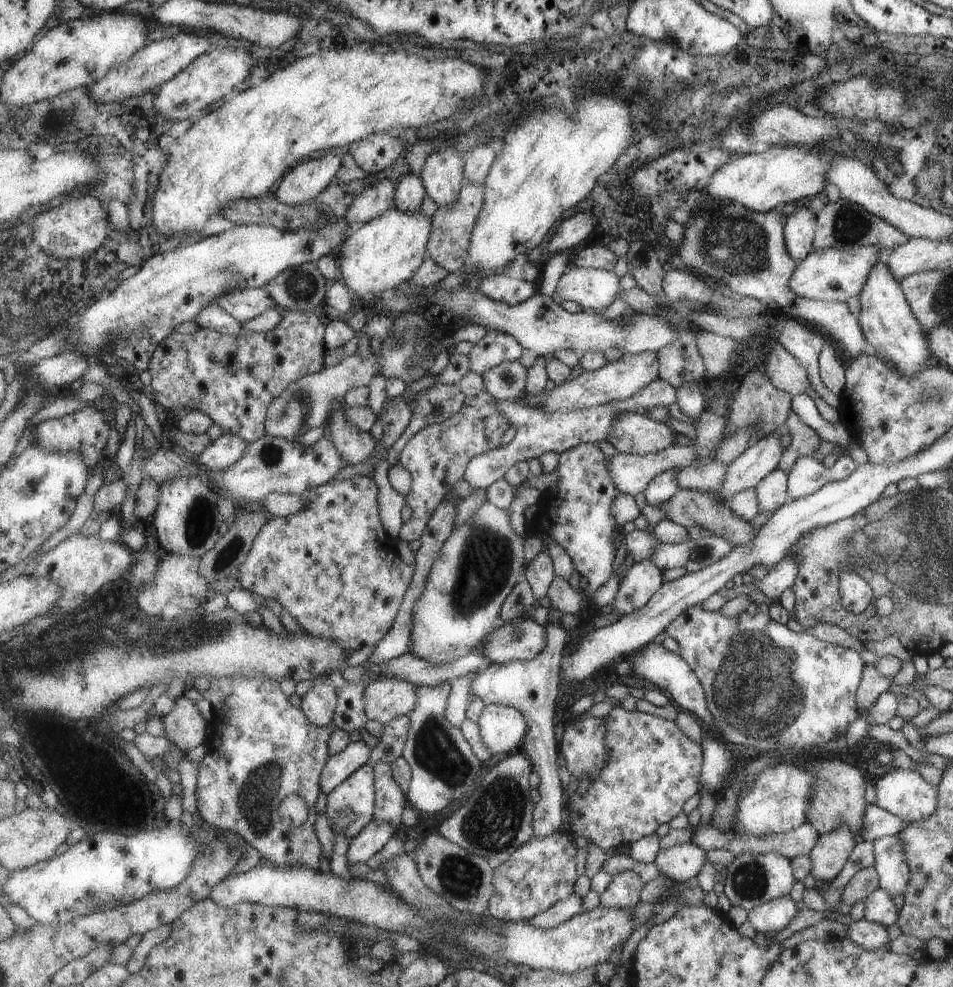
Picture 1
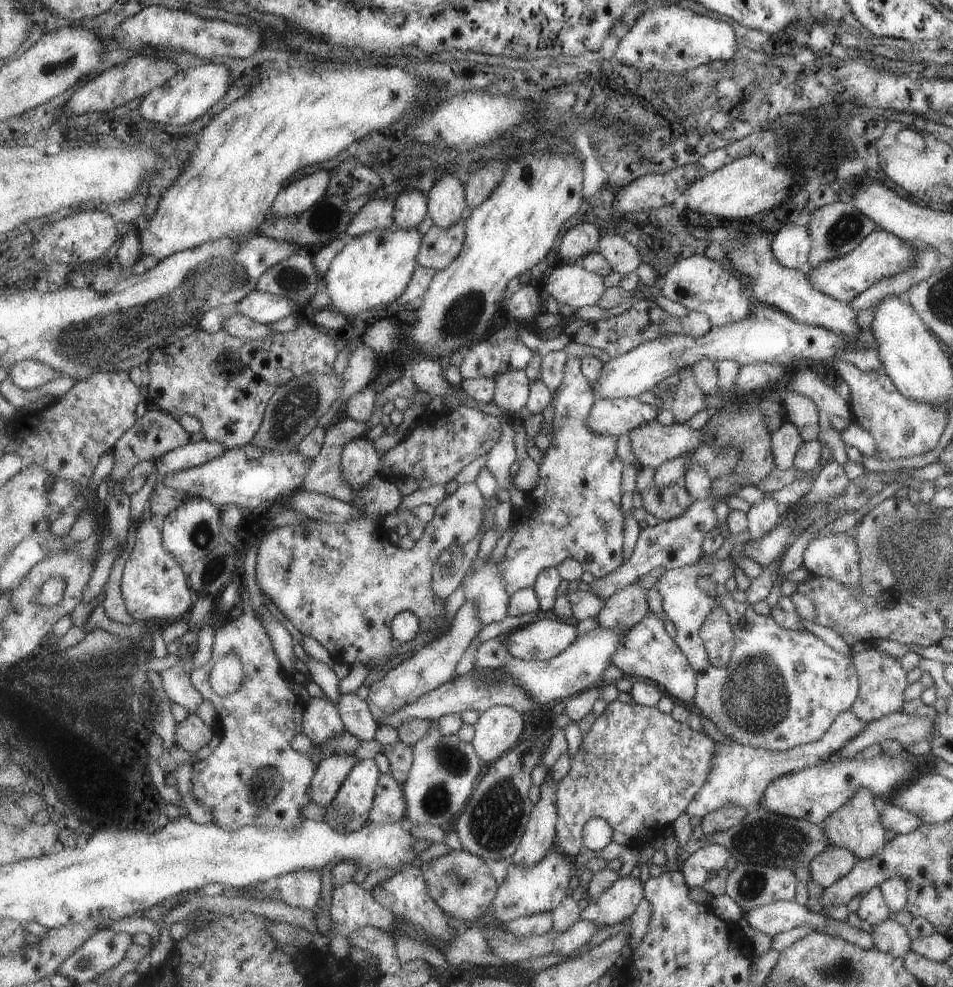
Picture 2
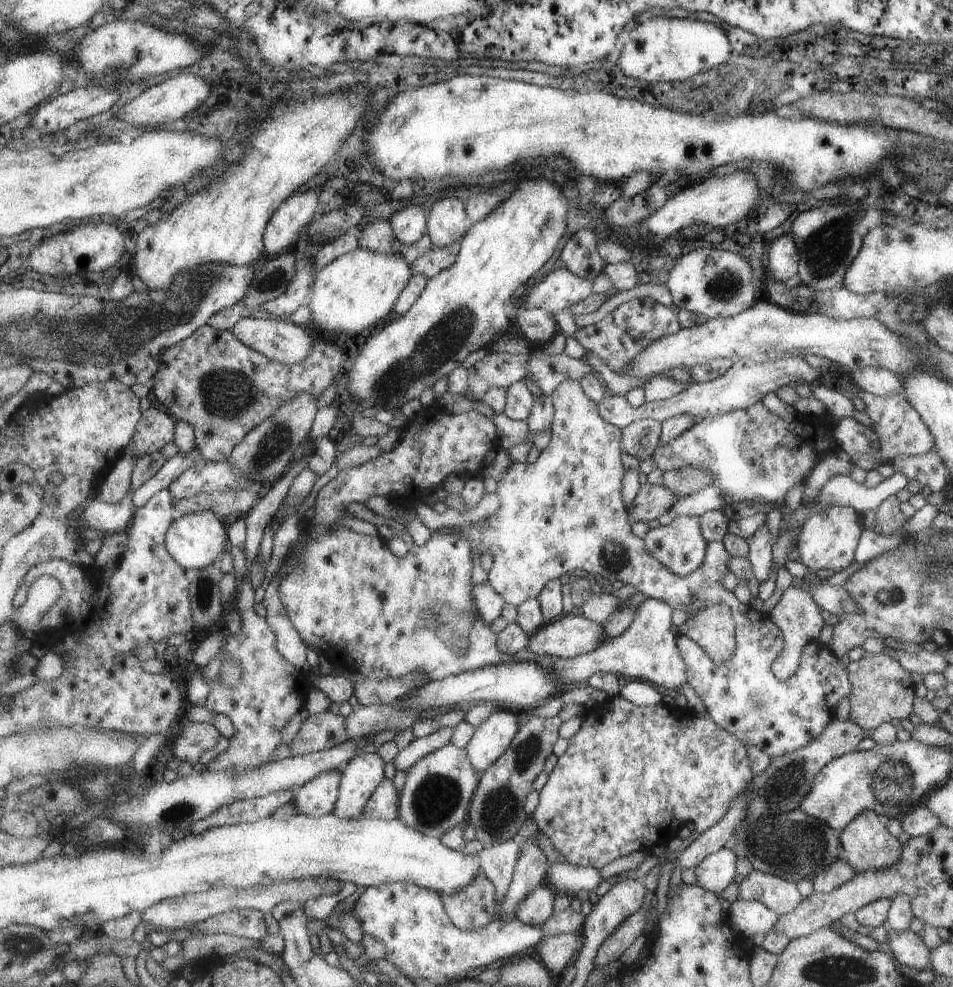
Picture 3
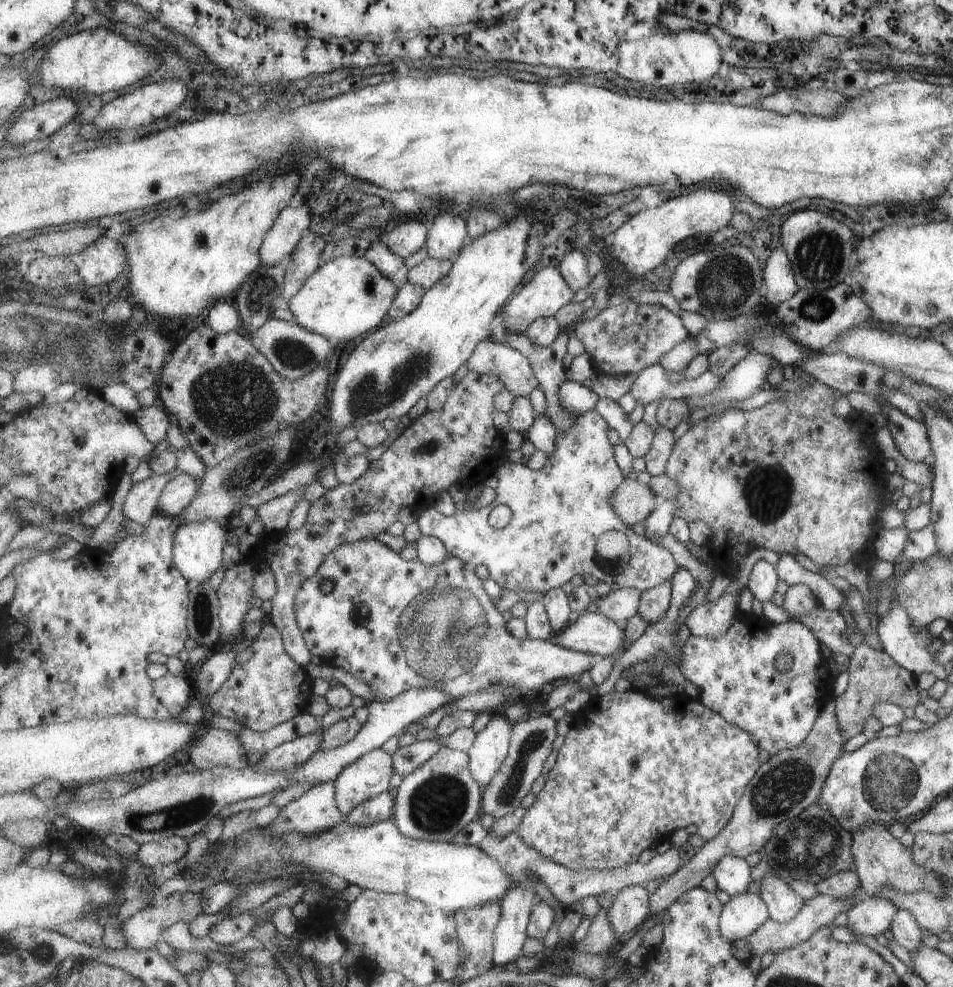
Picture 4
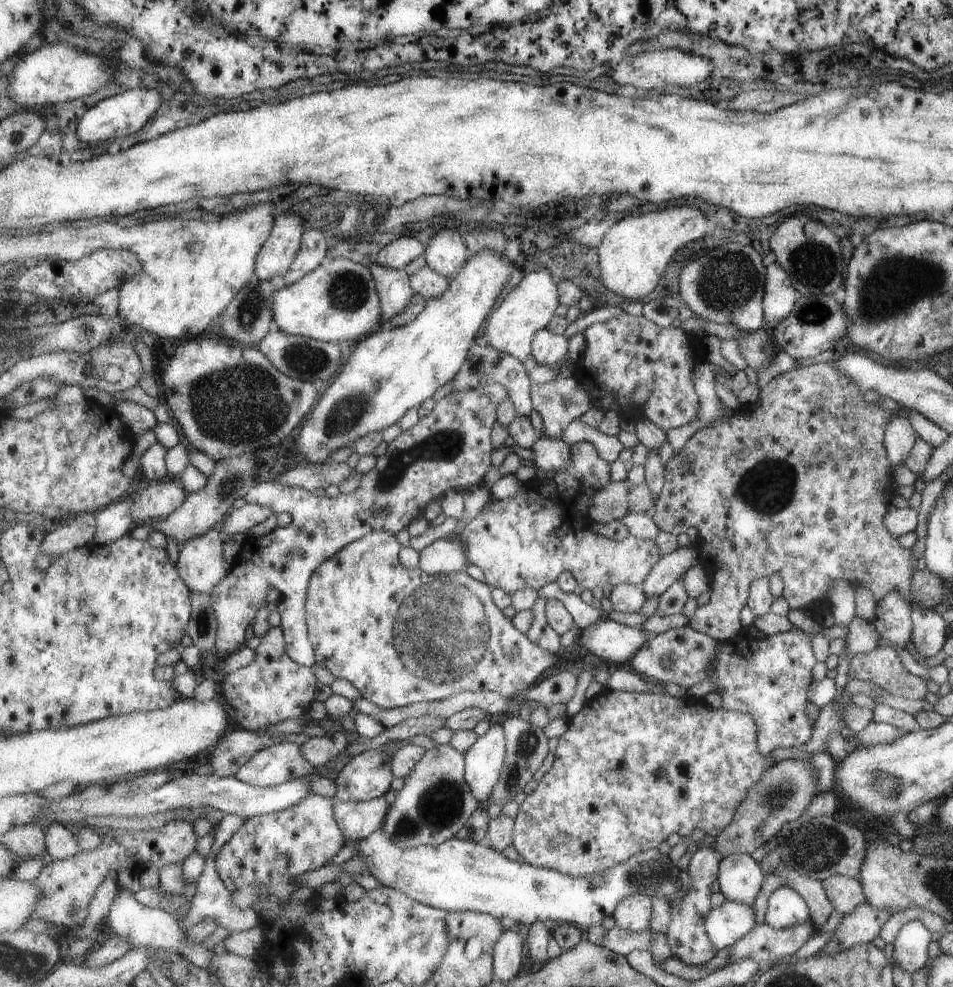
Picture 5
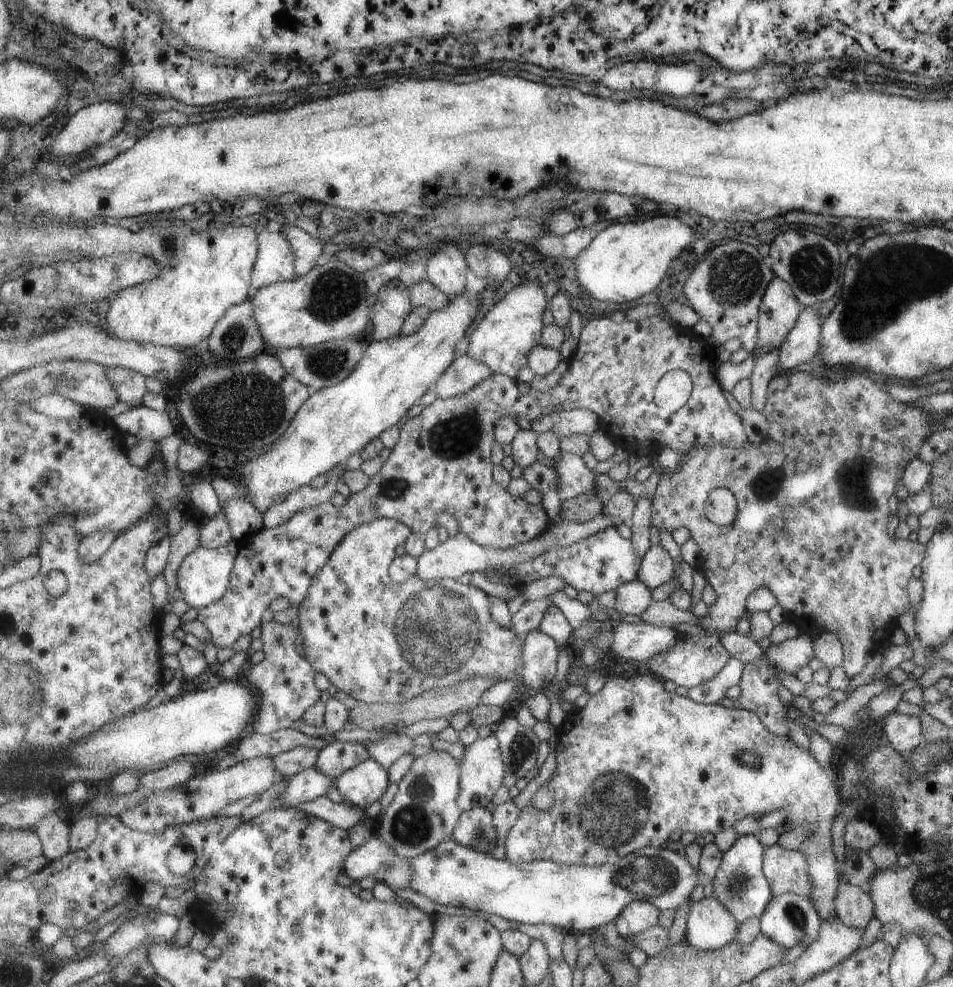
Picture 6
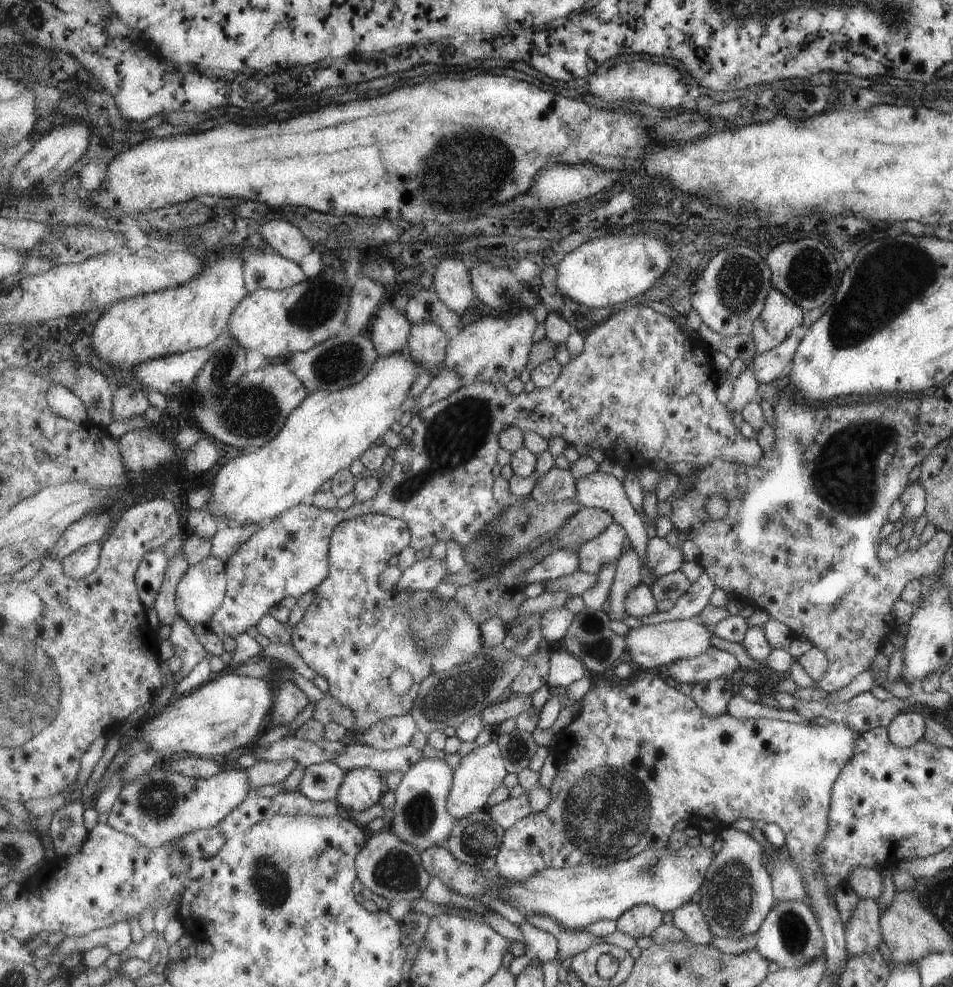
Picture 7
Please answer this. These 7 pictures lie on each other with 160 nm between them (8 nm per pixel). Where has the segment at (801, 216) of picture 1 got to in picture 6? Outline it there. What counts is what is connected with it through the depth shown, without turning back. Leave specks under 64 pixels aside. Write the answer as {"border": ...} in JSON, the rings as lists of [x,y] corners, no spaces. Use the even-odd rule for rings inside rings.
{"border":[[[773,278],[773,282],[769,282],[760,301],[759,329],[752,354],[753,361],[767,350],[778,350],[793,328],[800,308],[787,282],[779,278]]]}

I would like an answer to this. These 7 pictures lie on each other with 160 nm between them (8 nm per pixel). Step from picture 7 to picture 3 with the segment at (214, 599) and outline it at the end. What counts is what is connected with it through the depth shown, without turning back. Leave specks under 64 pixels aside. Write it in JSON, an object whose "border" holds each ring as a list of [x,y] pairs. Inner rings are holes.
{"border":[[[212,510],[186,514],[169,527],[166,545],[173,558],[176,558],[185,570],[196,571],[215,563],[221,552],[227,551],[230,546],[228,526],[222,517]]]}

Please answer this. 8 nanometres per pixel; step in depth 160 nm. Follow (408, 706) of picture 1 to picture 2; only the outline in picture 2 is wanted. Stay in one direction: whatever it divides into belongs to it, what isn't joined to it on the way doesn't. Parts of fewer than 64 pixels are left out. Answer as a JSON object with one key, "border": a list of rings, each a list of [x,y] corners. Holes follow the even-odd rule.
{"border":[[[465,600],[456,613],[450,629],[432,643],[418,650],[411,658],[391,669],[381,680],[373,683],[365,693],[372,713],[378,722],[386,716],[395,714],[405,705],[413,704],[428,692],[437,690],[446,682],[455,680],[455,668],[469,648],[471,640],[479,634],[485,625],[478,616],[476,601]]]}

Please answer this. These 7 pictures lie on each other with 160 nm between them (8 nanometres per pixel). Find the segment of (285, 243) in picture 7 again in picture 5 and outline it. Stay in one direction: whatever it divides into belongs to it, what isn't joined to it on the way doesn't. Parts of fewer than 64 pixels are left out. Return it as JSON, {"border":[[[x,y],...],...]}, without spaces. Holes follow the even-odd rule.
{"border":[[[309,229],[304,232],[300,252],[293,261],[289,272],[282,278],[282,285],[293,285],[306,274],[313,272],[327,260],[329,244],[326,234],[319,229]]]}

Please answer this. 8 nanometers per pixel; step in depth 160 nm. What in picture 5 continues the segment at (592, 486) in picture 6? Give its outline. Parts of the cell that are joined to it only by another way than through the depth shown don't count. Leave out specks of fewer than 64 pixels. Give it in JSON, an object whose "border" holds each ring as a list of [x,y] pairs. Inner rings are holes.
{"border":[[[545,434],[532,446],[533,462],[548,473],[560,471],[572,461],[572,448],[565,439],[556,439]]]}

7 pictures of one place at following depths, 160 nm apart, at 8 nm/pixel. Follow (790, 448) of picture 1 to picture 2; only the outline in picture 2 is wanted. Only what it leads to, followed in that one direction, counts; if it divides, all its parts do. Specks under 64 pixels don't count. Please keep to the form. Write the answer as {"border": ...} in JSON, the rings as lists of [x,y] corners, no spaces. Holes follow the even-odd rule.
{"border":[[[784,392],[783,404],[786,410],[785,421],[797,429],[802,443],[806,440],[817,440],[818,412],[815,403],[807,397]]]}

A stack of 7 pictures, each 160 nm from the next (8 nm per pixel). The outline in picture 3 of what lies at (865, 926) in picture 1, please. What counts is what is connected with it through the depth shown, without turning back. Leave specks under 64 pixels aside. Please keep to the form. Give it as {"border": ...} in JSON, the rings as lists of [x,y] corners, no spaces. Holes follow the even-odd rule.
{"border":[[[909,929],[899,931],[886,930],[886,943],[893,953],[893,957],[911,968],[921,970],[931,968],[930,950],[925,946],[922,938]]]}

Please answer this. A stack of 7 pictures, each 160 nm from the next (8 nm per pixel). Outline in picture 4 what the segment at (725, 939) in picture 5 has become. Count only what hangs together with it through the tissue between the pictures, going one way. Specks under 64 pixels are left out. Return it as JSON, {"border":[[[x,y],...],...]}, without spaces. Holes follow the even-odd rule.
{"border":[[[753,893],[734,896],[724,905],[720,916],[720,931],[730,940],[748,936],[768,918],[763,899]]]}

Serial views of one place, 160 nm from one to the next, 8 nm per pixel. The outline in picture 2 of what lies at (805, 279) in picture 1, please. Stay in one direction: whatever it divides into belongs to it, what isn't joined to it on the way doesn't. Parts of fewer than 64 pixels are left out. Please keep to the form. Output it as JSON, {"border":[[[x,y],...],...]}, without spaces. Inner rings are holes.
{"border":[[[877,228],[863,238],[851,252],[832,258],[831,261],[820,262],[817,268],[805,269],[806,276],[811,286],[821,294],[844,303],[849,302],[877,280],[908,269],[916,261],[917,246],[916,243],[897,238],[897,235]]]}

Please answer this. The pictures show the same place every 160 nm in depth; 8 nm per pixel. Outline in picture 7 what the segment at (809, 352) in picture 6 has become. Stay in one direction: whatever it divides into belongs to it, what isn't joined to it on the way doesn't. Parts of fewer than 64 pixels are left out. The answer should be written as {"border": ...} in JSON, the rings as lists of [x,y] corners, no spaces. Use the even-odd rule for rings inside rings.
{"border":[[[789,335],[783,342],[771,348],[771,350],[753,356],[747,361],[749,374],[760,383],[767,383],[775,378],[782,378],[785,371],[791,366],[792,356],[800,339],[795,335]]]}

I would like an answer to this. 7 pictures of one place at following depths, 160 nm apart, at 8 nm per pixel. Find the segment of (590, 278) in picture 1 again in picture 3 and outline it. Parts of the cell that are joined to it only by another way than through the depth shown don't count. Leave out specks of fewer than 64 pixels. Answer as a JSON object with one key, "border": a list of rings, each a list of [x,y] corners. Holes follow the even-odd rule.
{"border":[[[566,266],[549,272],[544,280],[536,284],[523,302],[520,309],[545,308],[552,315],[557,314],[559,310],[570,309],[578,302],[584,301],[588,296],[593,294],[593,279],[583,278],[569,270]]]}

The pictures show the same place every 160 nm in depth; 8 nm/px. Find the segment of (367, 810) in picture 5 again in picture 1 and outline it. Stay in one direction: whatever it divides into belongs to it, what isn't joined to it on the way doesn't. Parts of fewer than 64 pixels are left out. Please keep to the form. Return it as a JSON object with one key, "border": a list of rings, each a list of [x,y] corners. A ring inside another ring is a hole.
{"border":[[[378,762],[376,770],[376,818],[392,822],[395,826],[403,823],[402,814],[409,806],[407,795],[393,778],[390,762]]]}

